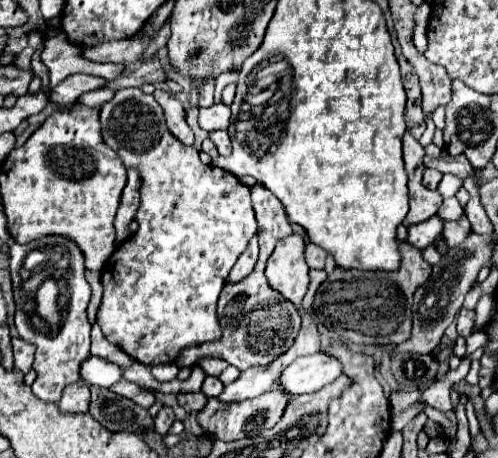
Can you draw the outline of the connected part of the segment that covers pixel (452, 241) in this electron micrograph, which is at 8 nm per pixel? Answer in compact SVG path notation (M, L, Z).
M463 214L457 222L445 222L445 228L443 228L441 236L443 236L443 240L447 242L447 246L451 248L451 246L461 244L461 242L467 238L469 232L471 232L469 220L467 220L467 216Z

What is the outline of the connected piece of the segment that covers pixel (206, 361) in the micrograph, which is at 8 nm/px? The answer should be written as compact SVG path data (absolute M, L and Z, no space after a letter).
M201 358L197 360L197 366L201 366L207 376L219 376L229 364L221 358Z

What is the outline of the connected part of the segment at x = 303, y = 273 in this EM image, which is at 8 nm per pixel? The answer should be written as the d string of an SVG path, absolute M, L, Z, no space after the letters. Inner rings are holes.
M291 234L275 246L275 252L267 260L265 268L269 286L293 302L297 310L301 310L301 302L310 282L310 269L303 258L303 252L305 240L297 234Z

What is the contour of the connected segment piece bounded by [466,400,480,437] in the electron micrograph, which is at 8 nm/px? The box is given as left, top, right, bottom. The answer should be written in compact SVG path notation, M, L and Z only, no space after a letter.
M468 400L466 404L466 416L469 422L469 431L472 437L479 433L480 427L477 417L474 412L474 406L471 400Z

